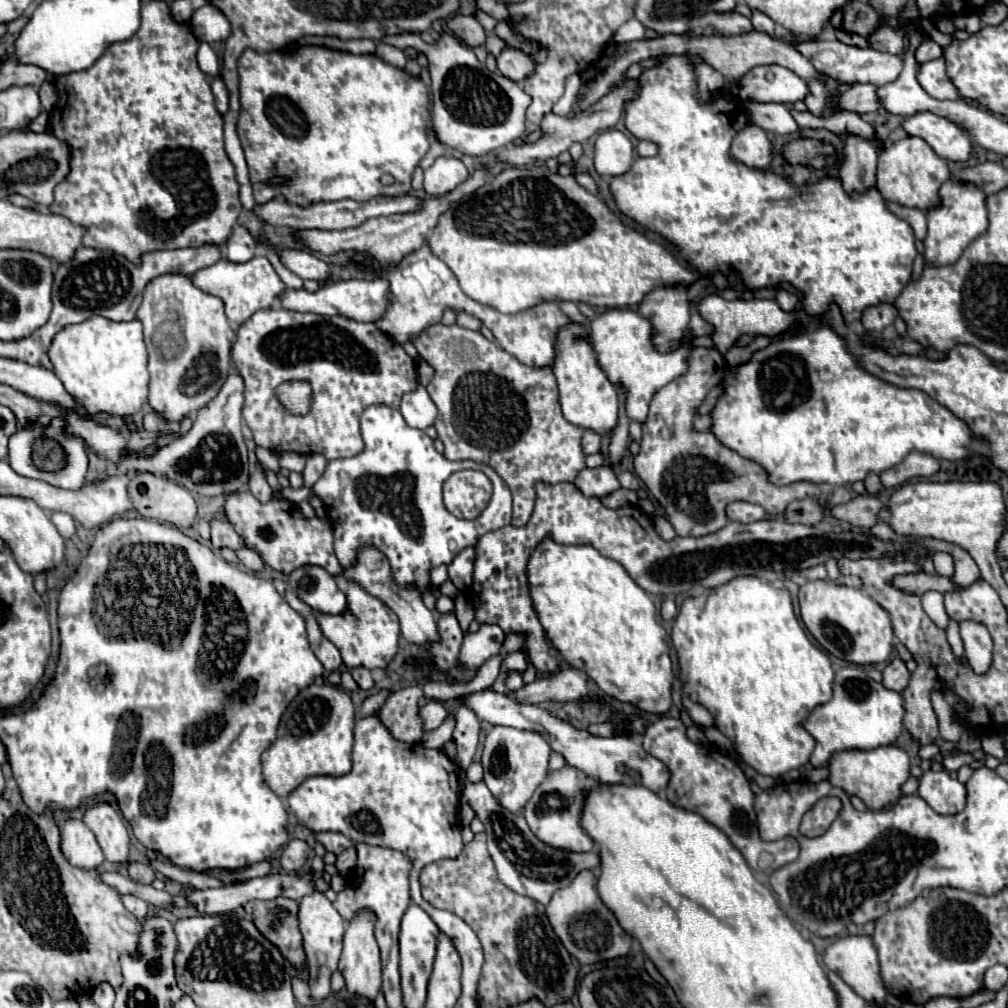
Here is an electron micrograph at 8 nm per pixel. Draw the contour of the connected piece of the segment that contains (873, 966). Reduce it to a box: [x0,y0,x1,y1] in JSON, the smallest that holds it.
[823,936,887,1006]

